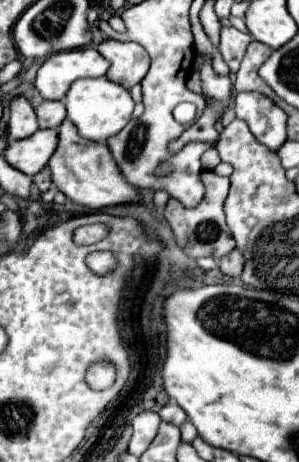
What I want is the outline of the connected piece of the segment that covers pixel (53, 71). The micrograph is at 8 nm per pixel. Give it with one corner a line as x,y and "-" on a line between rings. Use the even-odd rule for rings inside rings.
92,47
50,55
36,73
36,89
44,99
64,99
72,81
106,75
110,63

